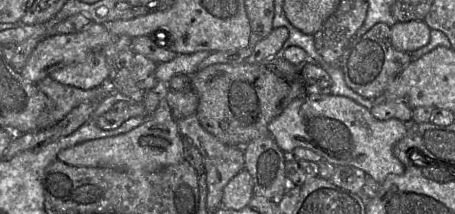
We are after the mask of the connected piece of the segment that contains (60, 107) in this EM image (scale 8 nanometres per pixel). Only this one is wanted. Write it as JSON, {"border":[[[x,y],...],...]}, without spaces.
{"border":[[[50,76],[45,77],[36,84],[40,91],[53,103],[50,111],[51,125],[61,121],[80,104],[90,101],[102,101],[111,93],[116,92],[110,81],[106,81],[98,88],[88,90],[63,85]]]}

